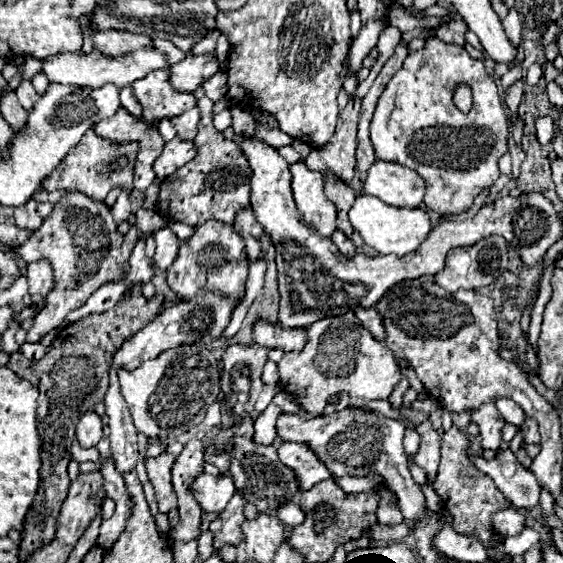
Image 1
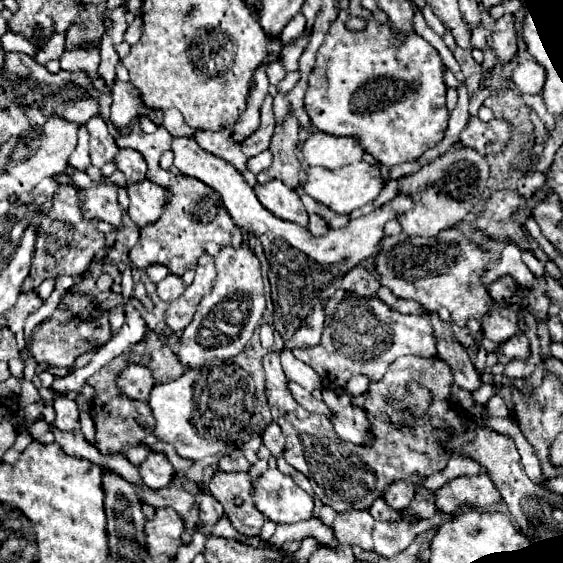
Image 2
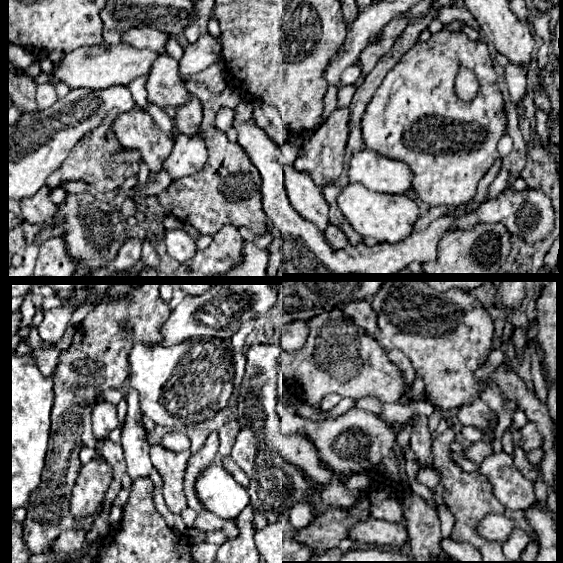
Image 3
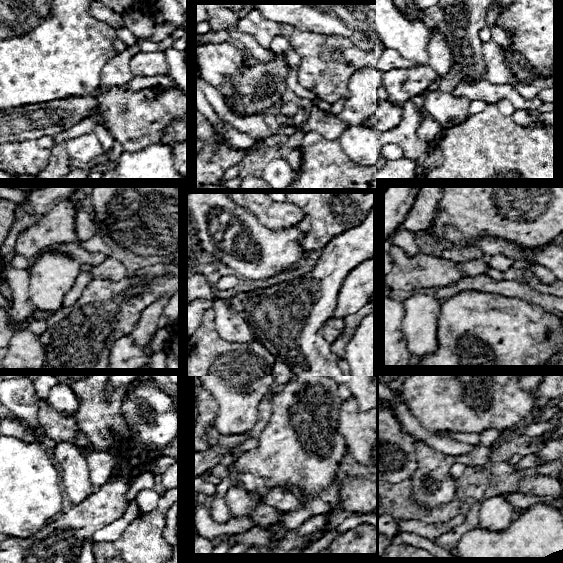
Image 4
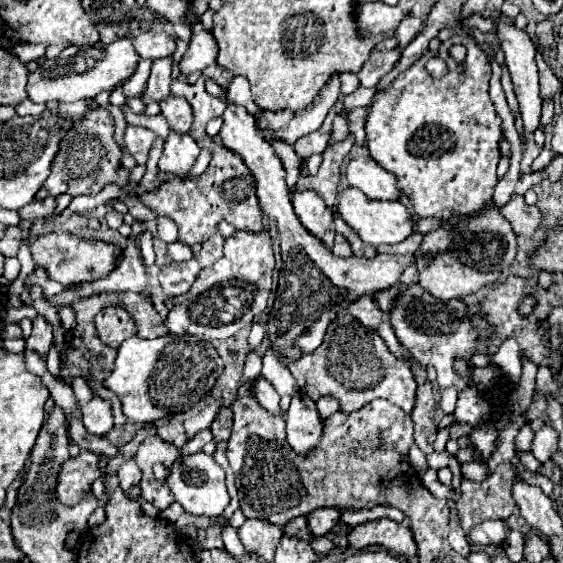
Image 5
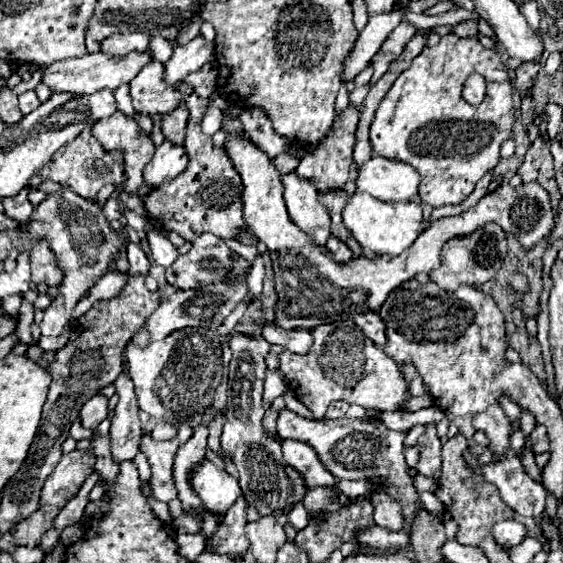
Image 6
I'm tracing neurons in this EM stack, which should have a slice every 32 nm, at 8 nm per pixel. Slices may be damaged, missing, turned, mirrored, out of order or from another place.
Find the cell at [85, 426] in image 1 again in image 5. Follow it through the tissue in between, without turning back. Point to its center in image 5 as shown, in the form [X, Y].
[98, 417]

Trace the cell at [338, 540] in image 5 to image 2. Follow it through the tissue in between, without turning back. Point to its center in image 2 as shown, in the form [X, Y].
[426, 505]

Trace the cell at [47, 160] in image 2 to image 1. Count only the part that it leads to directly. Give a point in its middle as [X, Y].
[72, 69]

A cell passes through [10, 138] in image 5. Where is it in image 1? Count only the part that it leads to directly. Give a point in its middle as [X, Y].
[59, 122]

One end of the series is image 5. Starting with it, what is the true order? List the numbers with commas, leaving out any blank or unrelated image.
5, 2, 4, 3, 6, 1

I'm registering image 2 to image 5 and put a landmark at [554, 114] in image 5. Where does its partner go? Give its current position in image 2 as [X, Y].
[485, 30]

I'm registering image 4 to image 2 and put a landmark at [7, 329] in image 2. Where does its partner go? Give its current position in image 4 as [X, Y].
[240, 16]

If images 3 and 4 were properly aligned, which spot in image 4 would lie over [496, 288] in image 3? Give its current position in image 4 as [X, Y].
[363, 480]

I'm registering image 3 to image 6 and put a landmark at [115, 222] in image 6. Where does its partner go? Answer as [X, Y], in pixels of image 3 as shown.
[131, 217]

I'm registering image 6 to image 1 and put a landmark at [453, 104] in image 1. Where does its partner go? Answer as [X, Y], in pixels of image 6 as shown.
[462, 97]

